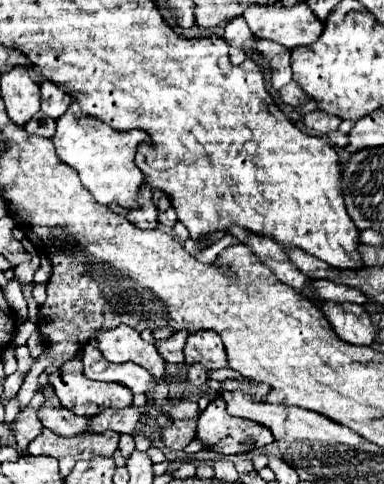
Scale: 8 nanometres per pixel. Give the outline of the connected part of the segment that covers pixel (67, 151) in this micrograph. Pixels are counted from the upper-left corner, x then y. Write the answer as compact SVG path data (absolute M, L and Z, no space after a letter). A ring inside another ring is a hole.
M74 101L70 109L58 119L58 125L68 131L68 135L54 135L52 143L56 147L56 155L62 163L74 167L80 175L82 185L94 195L94 199L102 205L120 205L126 209L138 209L138 191L144 183L142 171L136 167L134 157L138 145L150 143L150 137L144 131L116 131L102 123L100 119L86 117L78 103Z

